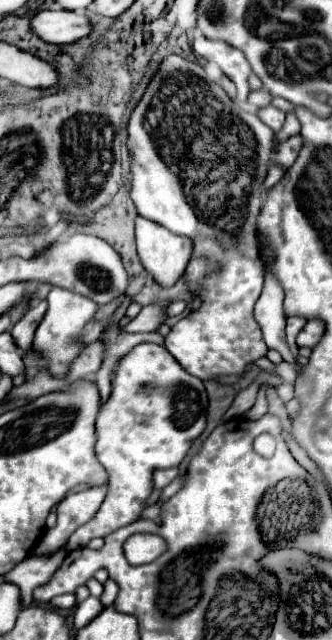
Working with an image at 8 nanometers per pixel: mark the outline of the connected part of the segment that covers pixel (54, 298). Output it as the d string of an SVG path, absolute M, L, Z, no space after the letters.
M53 287L51 293L47 295L47 303L49 303L49 309L45 313L45 319L41 321L37 333L35 333L35 341L33 341L33 347L39 351L39 355L47 361L47 367L51 369L53 375L57 377L63 377L67 373L67 365L79 355L79 351L83 349L79 345L79 337L81 337L81 331L83 327L95 319L97 315L97 309L99 305L89 301L87 297L81 297L73 291L65 291L61 287Z

